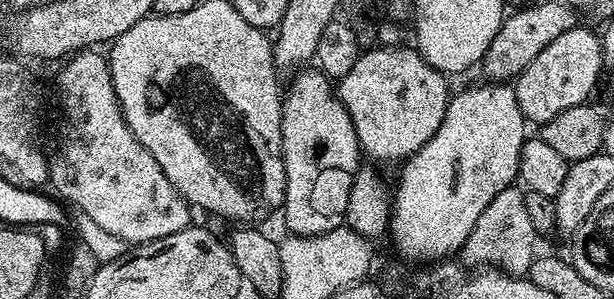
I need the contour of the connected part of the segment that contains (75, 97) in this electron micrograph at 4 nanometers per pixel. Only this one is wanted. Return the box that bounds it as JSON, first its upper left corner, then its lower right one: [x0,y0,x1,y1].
[47,48,193,247]

